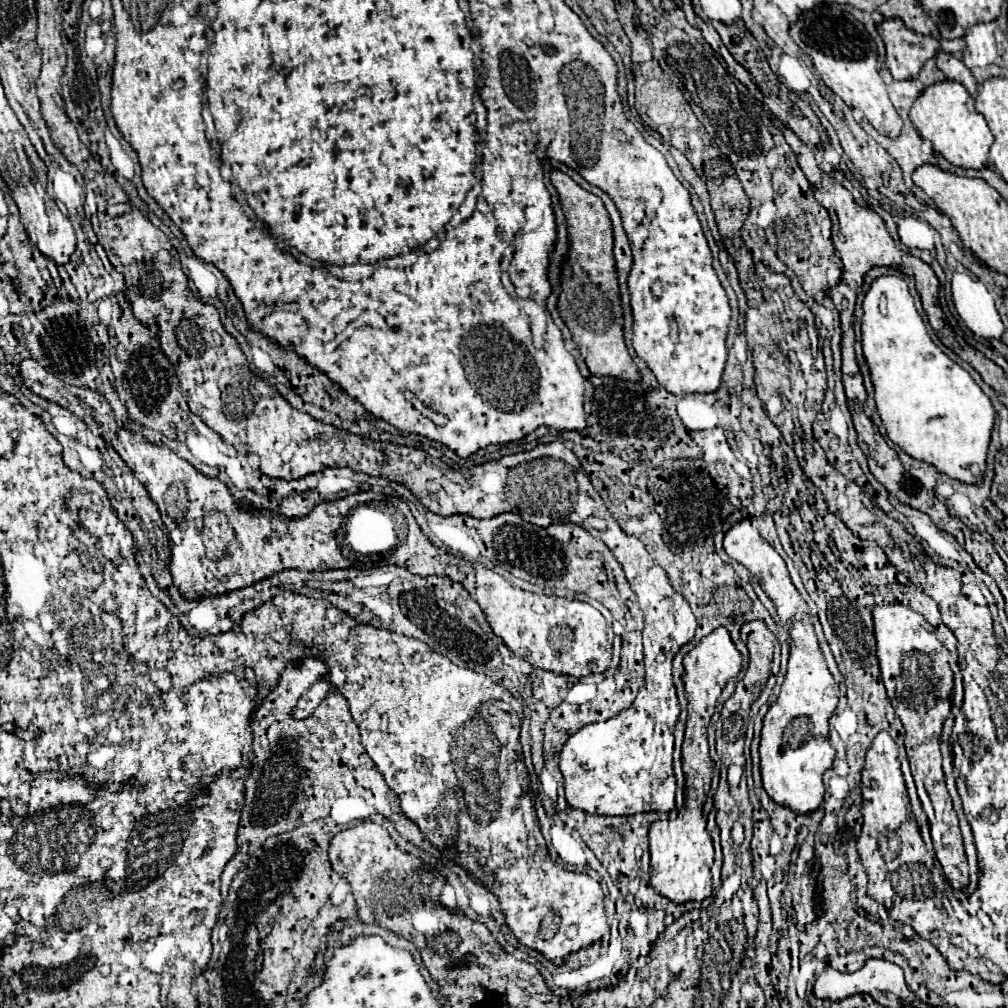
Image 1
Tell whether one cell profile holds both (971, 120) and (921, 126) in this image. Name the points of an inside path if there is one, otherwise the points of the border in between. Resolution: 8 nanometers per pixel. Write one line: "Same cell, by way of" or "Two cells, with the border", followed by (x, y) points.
Same cell, by way of (946, 117)

